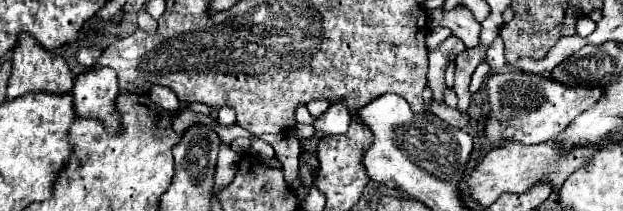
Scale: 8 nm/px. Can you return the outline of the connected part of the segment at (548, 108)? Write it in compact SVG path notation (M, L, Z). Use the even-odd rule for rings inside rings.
M499 72L487 80L489 94L489 120L485 126L485 134L489 142L505 144L509 140L521 144L541 144L557 138L581 112L589 110L603 96L603 88L569 88L557 84L539 74L523 74L515 72Z

